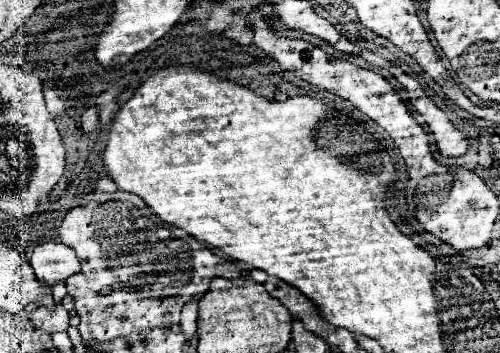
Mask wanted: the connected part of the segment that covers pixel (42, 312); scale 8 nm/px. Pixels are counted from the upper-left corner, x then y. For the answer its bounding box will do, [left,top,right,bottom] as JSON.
[31,297,73,333]

